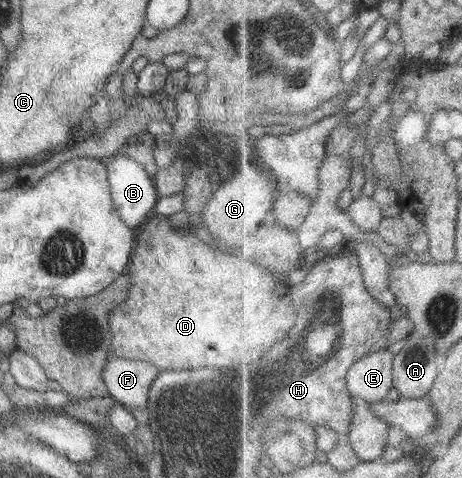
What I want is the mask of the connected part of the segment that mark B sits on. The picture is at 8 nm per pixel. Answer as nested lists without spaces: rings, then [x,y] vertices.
[[[115,154],[105,160],[105,163],[113,205],[117,209],[118,215],[129,227],[141,227],[154,215],[154,208],[160,197],[152,182],[152,176],[144,170],[142,163],[130,160],[128,156],[116,156]]]

